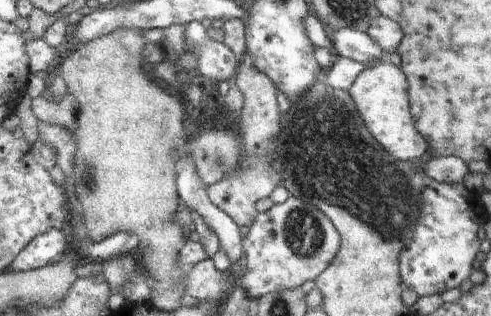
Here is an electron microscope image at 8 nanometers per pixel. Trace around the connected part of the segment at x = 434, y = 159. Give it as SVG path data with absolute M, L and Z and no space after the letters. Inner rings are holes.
M432 156L428 162L424 162L424 174L432 182L447 184L462 183L464 176L468 174L468 166L456 156Z

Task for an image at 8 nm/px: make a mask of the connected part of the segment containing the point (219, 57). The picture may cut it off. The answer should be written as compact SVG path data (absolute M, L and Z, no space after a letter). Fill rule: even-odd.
M193 21L187 24L184 32L184 53L197 55L195 73L208 83L227 82L228 78L235 78L239 62L228 46L212 40L201 22Z

